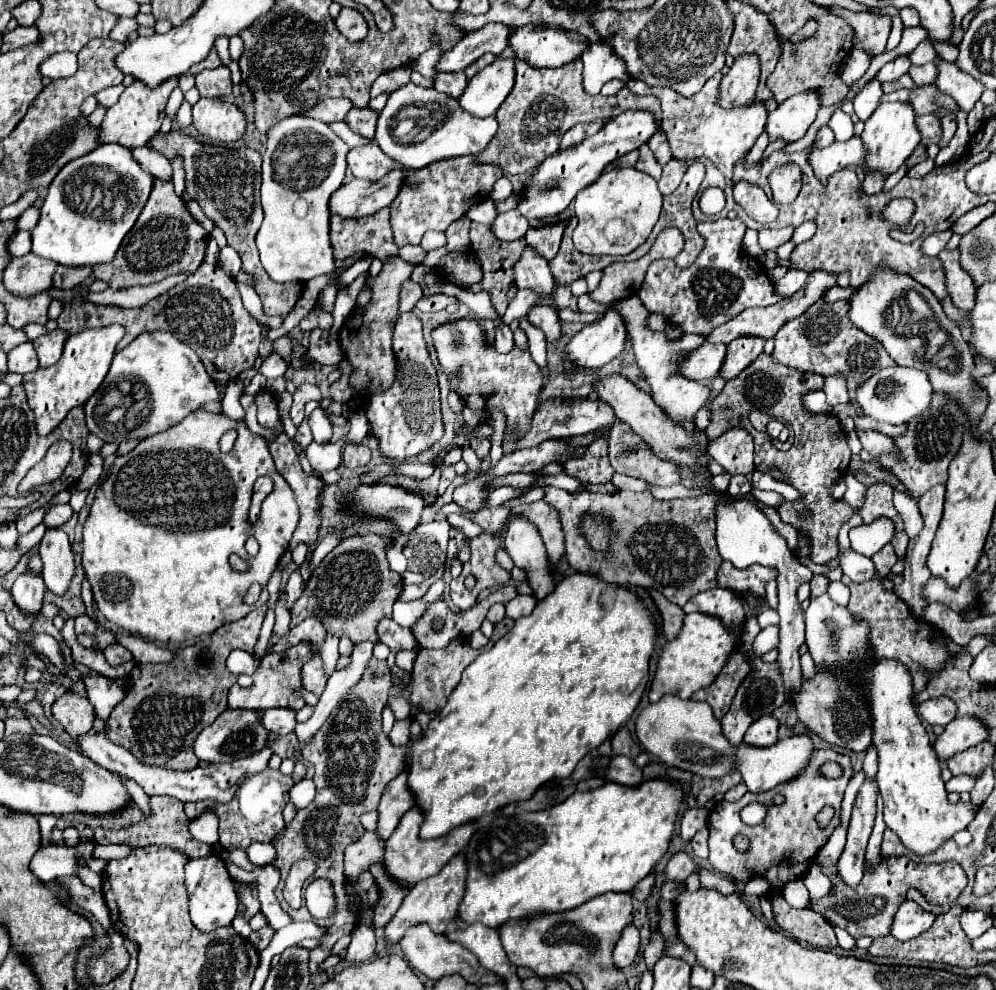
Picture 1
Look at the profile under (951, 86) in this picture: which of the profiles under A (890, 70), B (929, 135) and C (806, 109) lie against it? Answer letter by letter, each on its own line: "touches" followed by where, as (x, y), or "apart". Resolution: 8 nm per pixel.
A: apart
B: apart
C: apart

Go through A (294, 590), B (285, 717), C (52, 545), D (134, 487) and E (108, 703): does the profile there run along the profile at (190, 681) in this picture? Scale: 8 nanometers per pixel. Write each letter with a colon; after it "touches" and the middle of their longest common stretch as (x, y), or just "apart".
A: apart
B: apart
C: apart
D: touches (215, 631)
E: touches (114, 706)

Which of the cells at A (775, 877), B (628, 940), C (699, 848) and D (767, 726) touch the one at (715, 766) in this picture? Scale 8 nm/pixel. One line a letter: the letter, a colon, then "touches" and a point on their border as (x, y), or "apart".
A: touches (785, 781)
B: apart
C: apart
D: touches (759, 747)

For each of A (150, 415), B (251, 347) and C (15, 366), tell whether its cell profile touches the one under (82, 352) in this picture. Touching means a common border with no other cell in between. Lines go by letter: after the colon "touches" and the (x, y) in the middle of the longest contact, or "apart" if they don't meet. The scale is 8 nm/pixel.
A: touches (102, 380)
B: touches (102, 327)
C: touches (31, 371)

